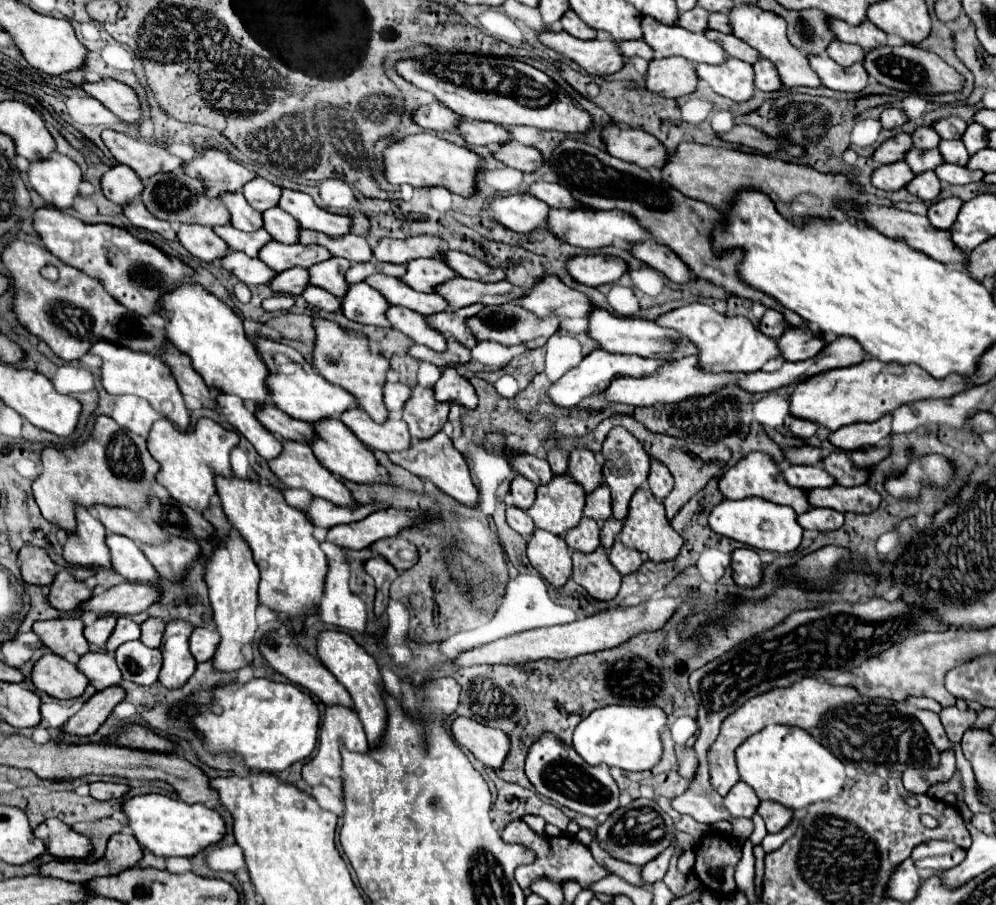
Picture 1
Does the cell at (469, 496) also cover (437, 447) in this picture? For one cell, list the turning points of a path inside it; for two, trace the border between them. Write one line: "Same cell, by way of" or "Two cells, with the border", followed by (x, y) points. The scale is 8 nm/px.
Same cell, by way of (468, 494), (461, 485)

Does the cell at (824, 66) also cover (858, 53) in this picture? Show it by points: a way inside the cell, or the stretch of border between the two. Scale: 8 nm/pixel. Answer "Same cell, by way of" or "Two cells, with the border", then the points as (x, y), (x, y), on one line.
Two cells, with the border (826, 55), (829, 55), (829, 58), (832, 58), (843, 68), (862, 63)

